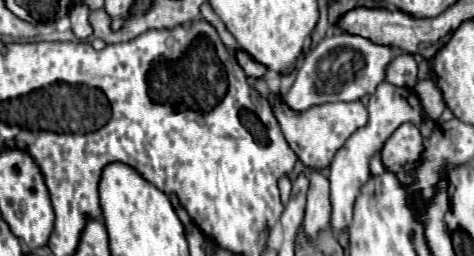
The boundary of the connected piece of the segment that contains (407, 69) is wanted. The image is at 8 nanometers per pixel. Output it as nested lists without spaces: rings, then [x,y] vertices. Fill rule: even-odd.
[[[401,53],[389,65],[385,73],[385,81],[399,85],[399,87],[415,87],[417,83],[417,63],[413,55]]]

